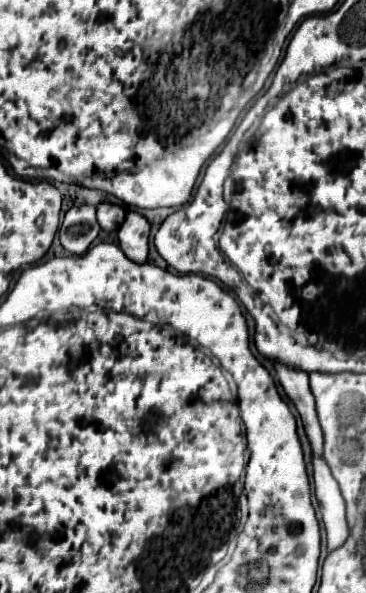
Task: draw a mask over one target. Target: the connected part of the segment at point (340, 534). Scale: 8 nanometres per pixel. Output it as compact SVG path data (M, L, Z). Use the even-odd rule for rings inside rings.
M314 454L312 470L314 470L314 494L318 500L318 508L322 512L326 532L328 532L328 550L334 550L334 548L342 546L348 536L344 498L340 494L338 482L332 478L330 468L324 458L318 458Z

